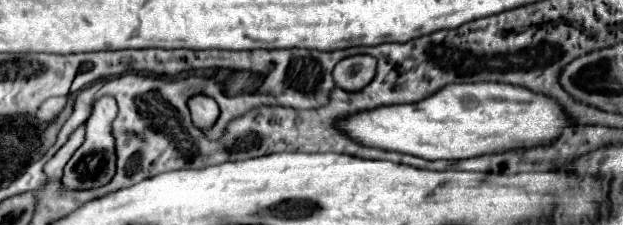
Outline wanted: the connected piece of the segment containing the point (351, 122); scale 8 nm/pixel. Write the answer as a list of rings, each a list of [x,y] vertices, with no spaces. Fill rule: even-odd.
[[[476,82],[444,86],[430,98],[414,104],[378,106],[348,114],[346,118],[336,120],[334,128],[368,148],[412,154],[424,160],[462,160],[498,150],[548,144],[574,128],[574,124],[554,100],[542,98],[542,94],[512,84]],[[394,116],[396,136],[392,134]]]

